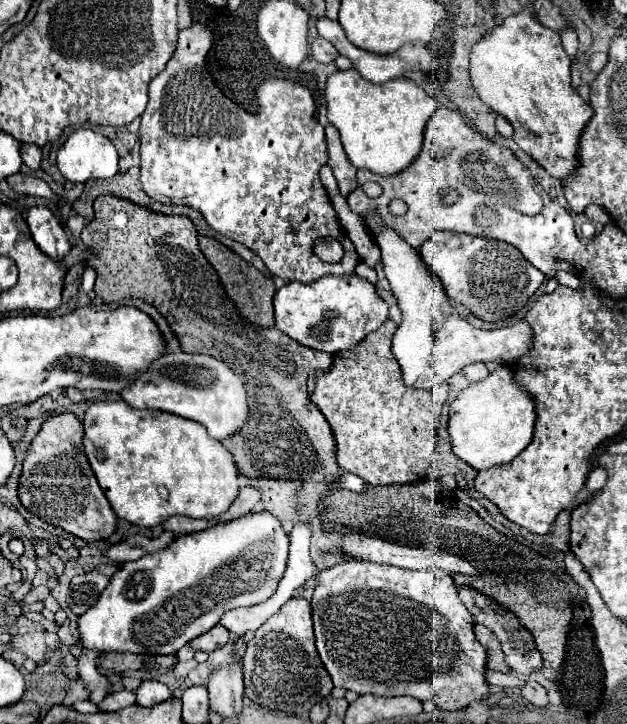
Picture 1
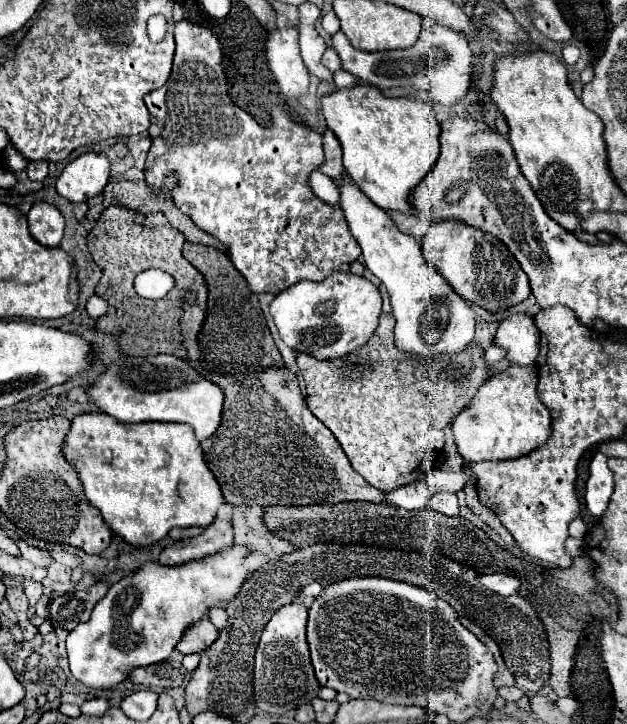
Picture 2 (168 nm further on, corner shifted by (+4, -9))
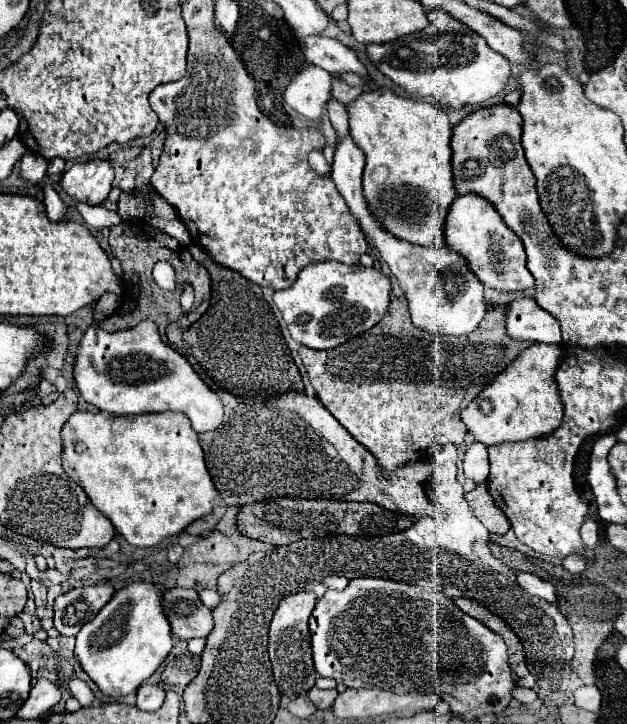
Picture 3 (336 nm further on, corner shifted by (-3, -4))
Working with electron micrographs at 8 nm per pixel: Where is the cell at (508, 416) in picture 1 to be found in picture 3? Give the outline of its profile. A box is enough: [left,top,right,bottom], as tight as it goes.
[461,345,563,447]

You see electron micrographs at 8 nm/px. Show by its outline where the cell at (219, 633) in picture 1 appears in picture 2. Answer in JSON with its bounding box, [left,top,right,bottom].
[176,618,218,654]

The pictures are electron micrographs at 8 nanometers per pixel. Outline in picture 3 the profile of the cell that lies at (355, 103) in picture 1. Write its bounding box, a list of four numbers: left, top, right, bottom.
[347,87,457,247]

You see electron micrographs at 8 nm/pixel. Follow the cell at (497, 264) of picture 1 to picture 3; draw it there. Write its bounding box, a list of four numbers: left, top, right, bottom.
[445,195,533,291]

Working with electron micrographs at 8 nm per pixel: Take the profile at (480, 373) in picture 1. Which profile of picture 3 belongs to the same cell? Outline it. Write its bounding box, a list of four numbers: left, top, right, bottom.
[507,299,561,343]

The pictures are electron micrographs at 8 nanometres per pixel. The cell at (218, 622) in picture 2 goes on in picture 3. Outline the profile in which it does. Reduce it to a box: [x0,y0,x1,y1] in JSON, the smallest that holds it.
[199,589,219,609]

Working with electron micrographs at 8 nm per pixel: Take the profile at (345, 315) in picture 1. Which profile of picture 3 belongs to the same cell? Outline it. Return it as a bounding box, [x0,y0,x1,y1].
[273,259,391,349]

